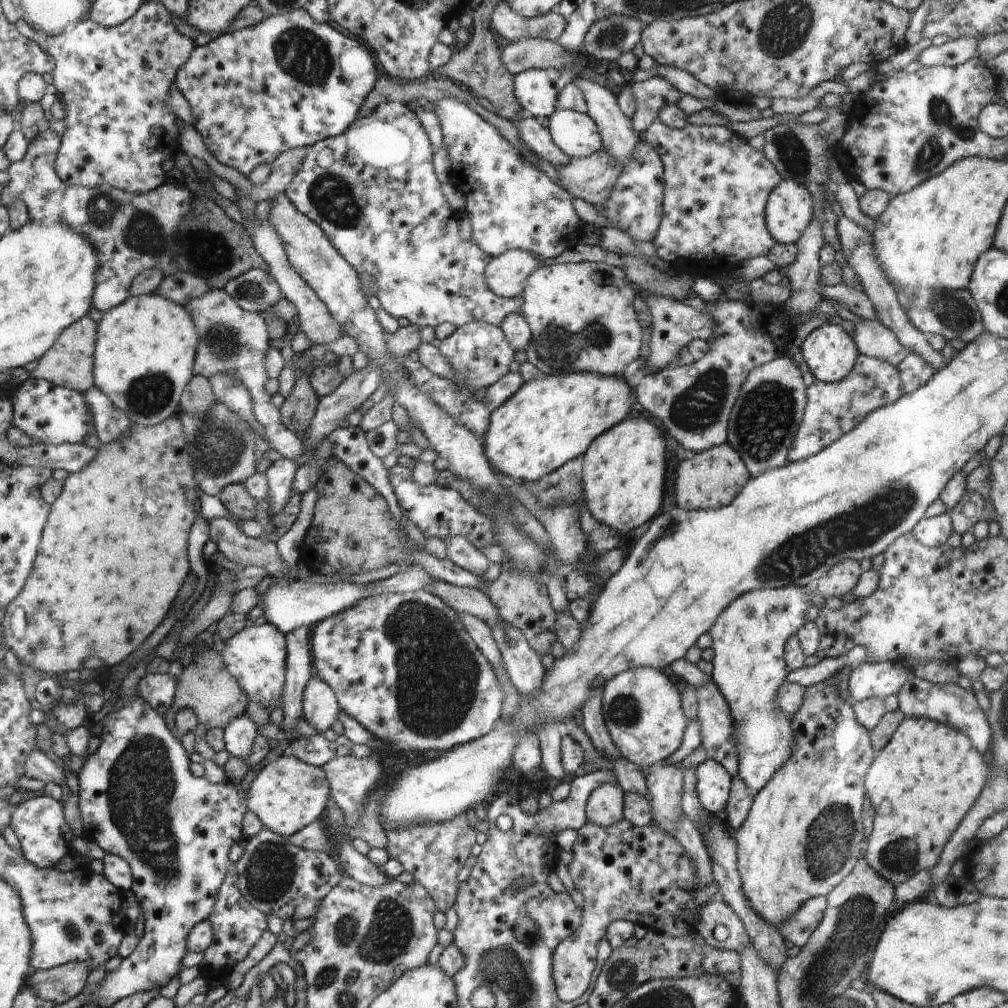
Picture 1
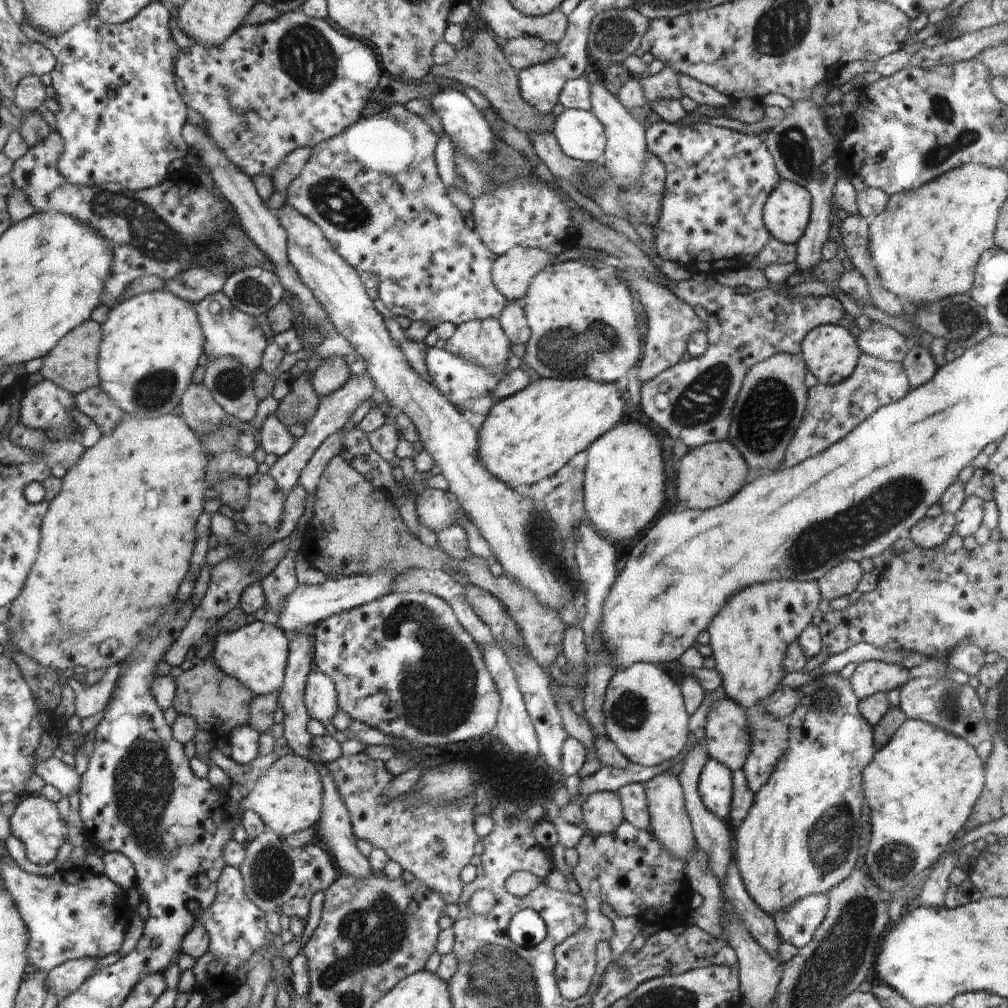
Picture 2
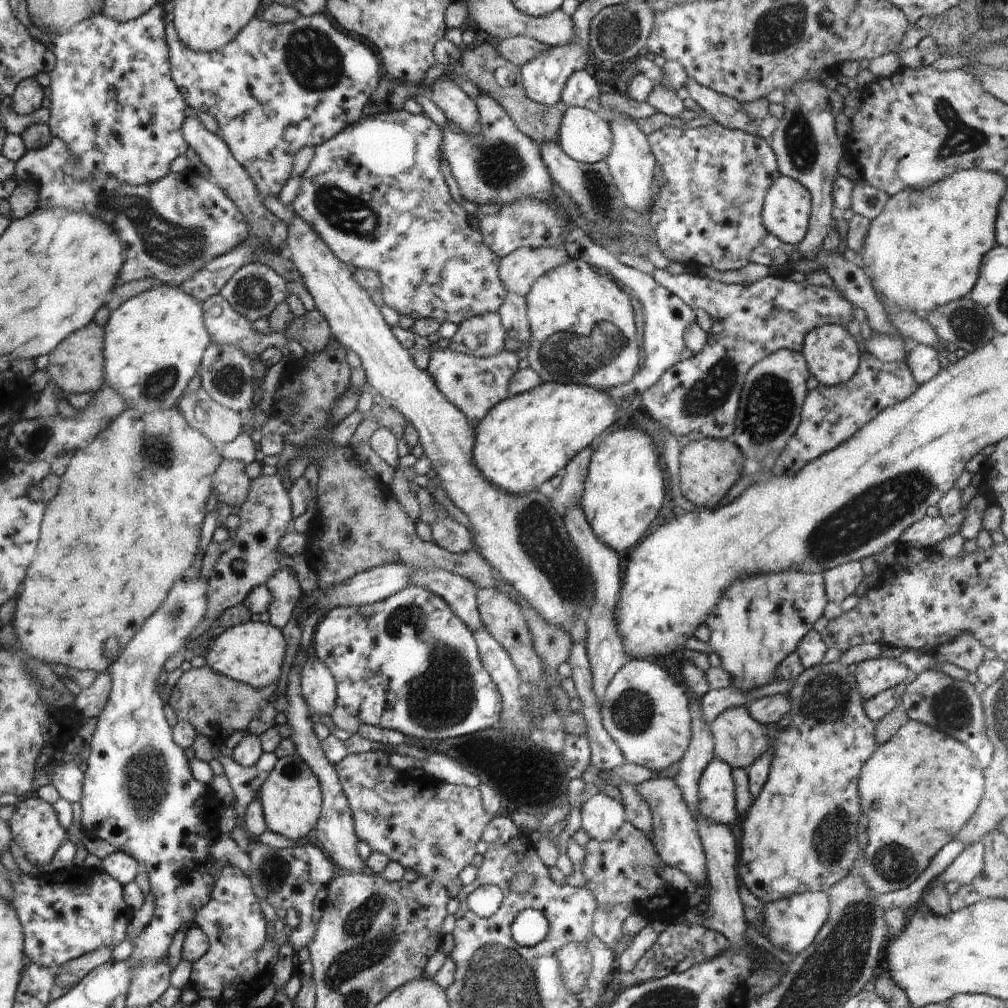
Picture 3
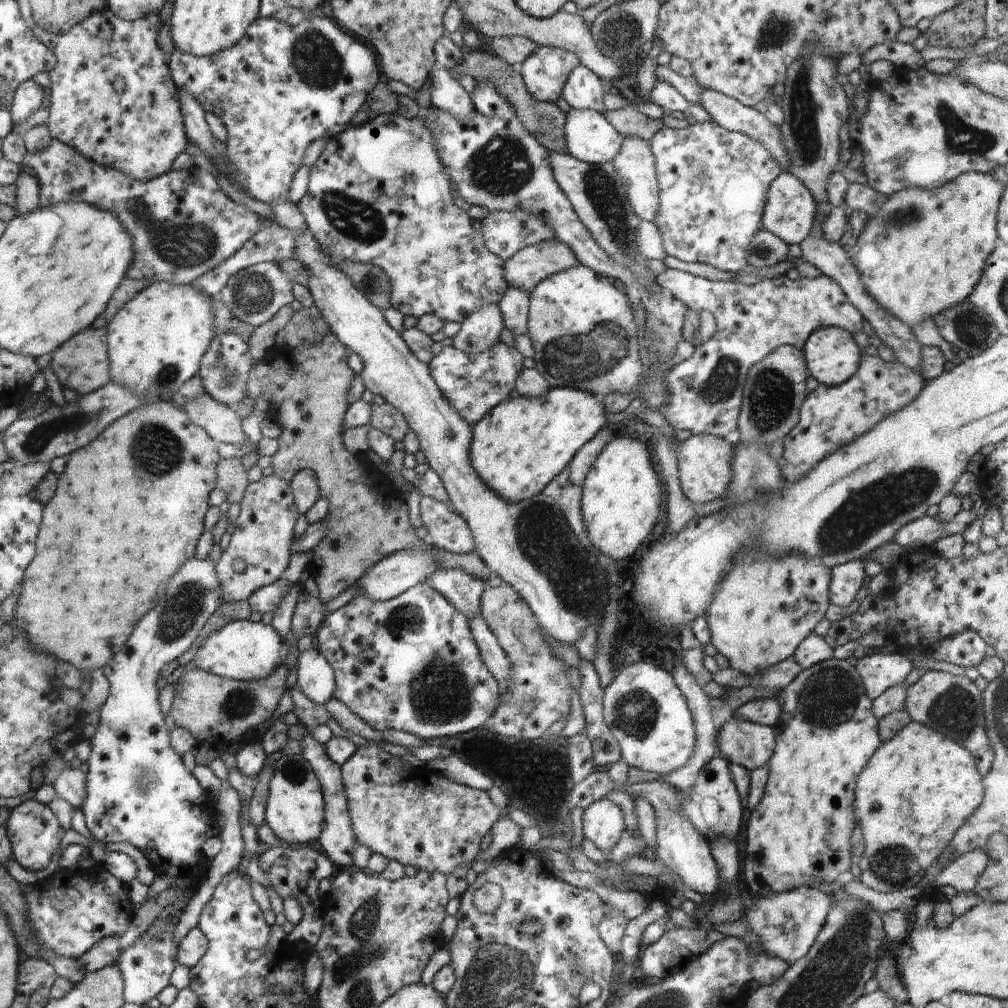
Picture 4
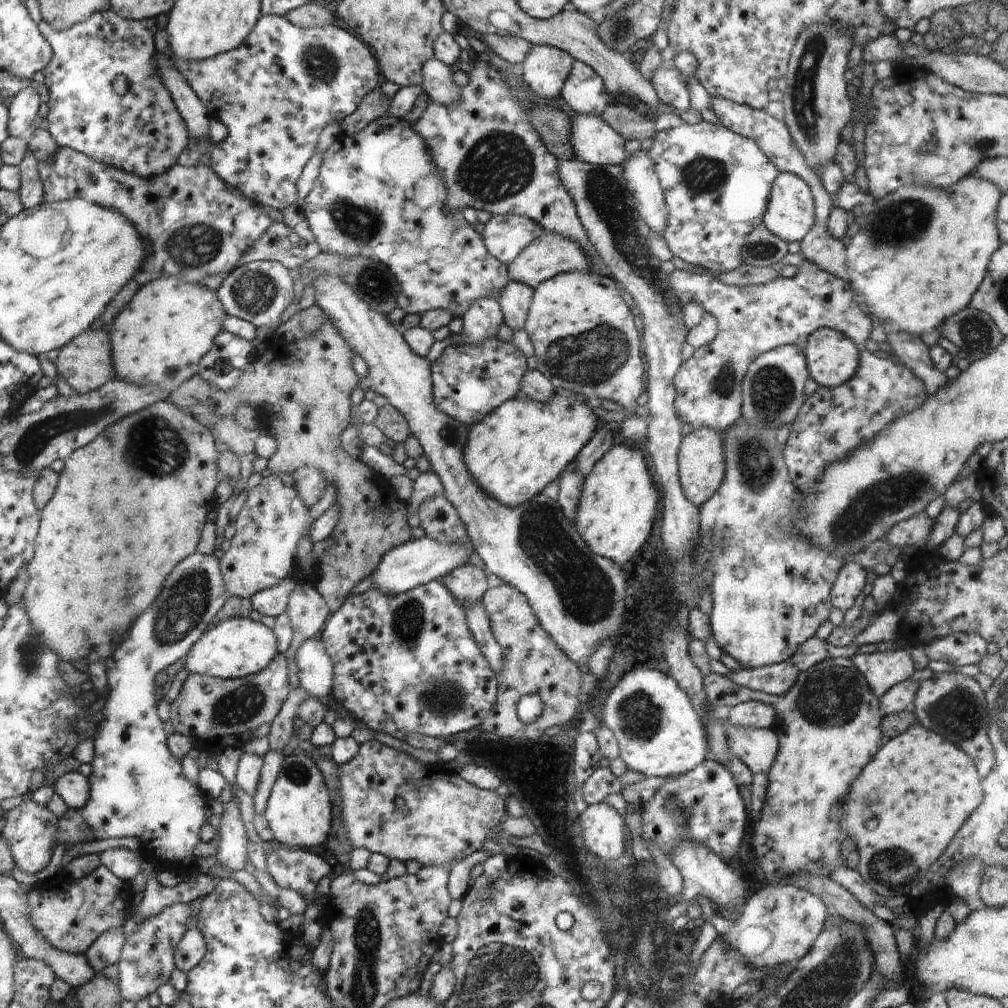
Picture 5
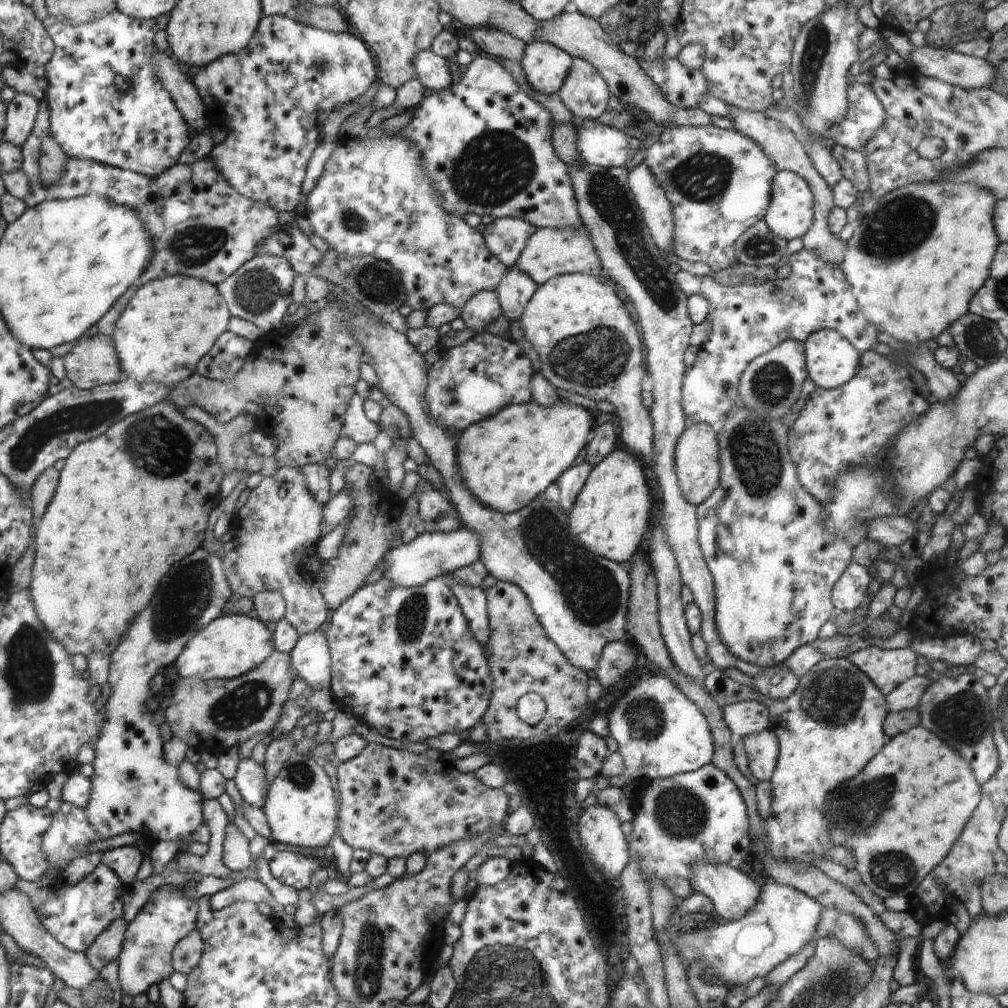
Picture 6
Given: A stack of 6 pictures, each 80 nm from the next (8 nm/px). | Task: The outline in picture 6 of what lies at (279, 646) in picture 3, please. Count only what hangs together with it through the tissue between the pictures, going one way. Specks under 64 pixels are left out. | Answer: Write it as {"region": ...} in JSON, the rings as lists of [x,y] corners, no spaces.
{"region":[[[228,614],[208,623],[176,660],[178,677],[200,680],[233,679],[245,675],[262,664],[275,651],[273,632],[260,620],[248,615]]]}

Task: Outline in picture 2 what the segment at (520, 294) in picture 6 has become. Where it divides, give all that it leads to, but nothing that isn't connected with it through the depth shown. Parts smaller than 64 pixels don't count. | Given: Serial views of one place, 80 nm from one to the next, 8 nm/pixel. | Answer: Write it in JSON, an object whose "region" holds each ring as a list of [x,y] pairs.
{"region":[[[522,300],[508,302],[501,312],[499,323],[512,345],[526,345],[529,342],[531,330],[527,323]]]}

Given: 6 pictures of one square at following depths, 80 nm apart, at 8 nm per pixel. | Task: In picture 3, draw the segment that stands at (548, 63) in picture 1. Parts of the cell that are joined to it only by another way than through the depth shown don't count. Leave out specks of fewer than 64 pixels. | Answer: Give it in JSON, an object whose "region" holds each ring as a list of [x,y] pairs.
{"region":[[[524,35],[502,39],[497,46],[498,52],[517,67],[530,62],[546,48],[548,46],[544,43]]]}

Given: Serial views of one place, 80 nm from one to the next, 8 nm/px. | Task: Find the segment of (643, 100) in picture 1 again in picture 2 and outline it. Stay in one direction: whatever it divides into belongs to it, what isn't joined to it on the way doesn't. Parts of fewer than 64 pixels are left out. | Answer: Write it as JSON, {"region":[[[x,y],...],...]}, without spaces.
{"region":[[[664,65],[659,73],[640,78],[647,102],[650,104],[662,99],[680,100],[684,94],[679,87],[677,74],[672,67]]]}

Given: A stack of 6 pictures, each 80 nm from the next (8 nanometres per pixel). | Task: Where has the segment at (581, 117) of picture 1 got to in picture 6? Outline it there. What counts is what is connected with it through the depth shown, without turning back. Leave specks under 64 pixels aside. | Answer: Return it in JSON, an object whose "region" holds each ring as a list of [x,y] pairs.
{"region":[[[585,120],[577,130],[577,147],[584,164],[604,168],[624,166],[629,162],[628,135],[617,128]]]}

